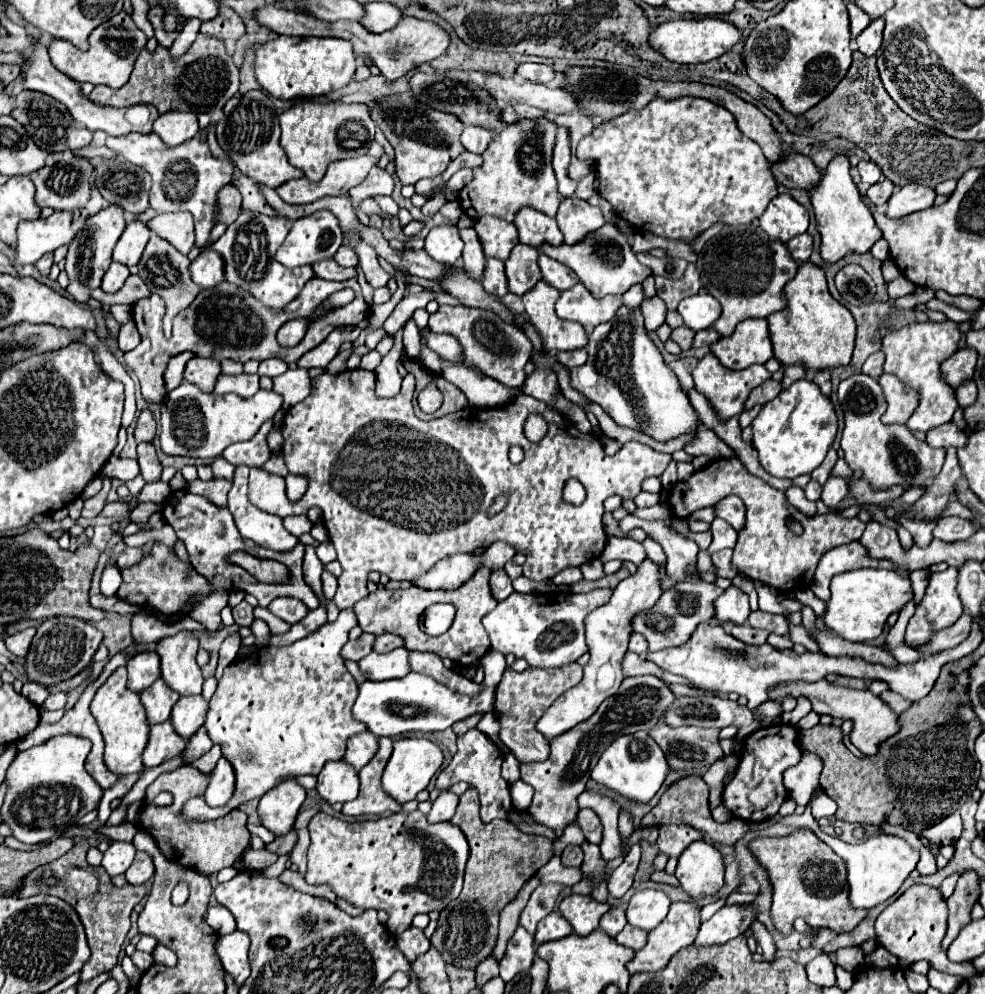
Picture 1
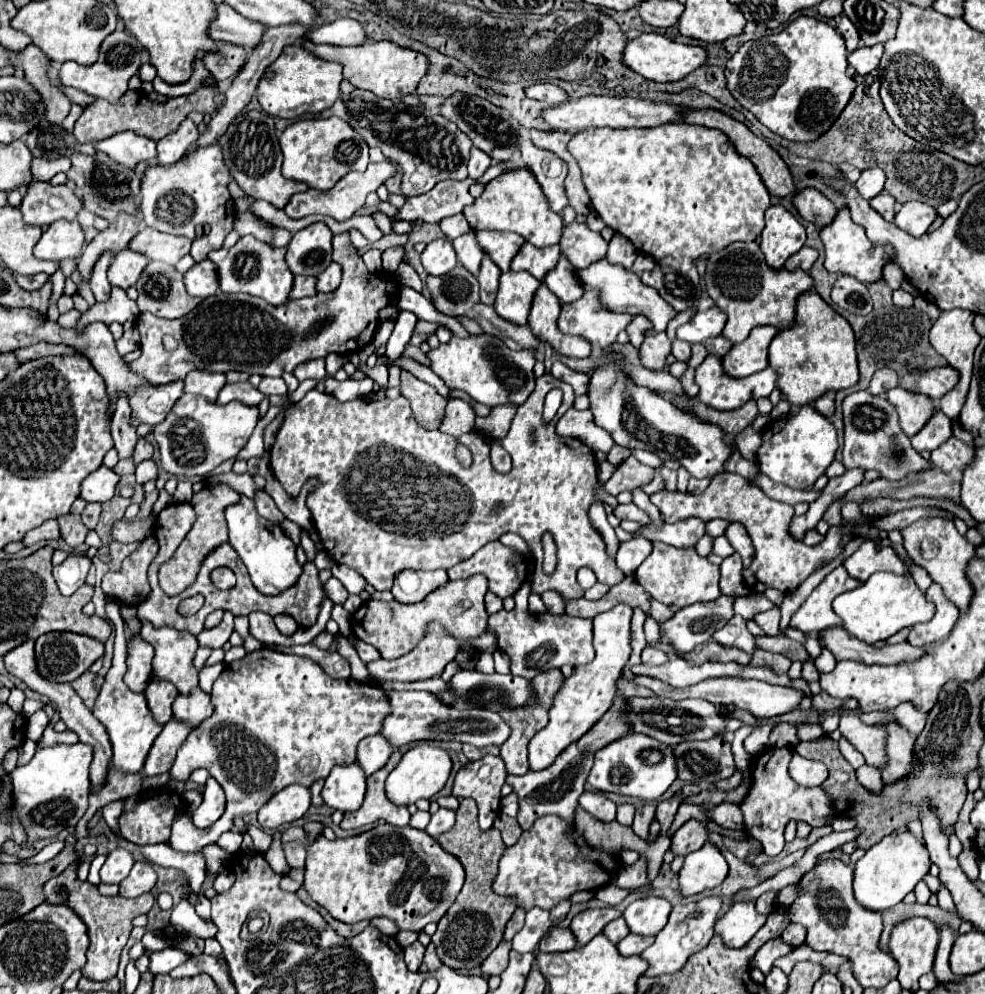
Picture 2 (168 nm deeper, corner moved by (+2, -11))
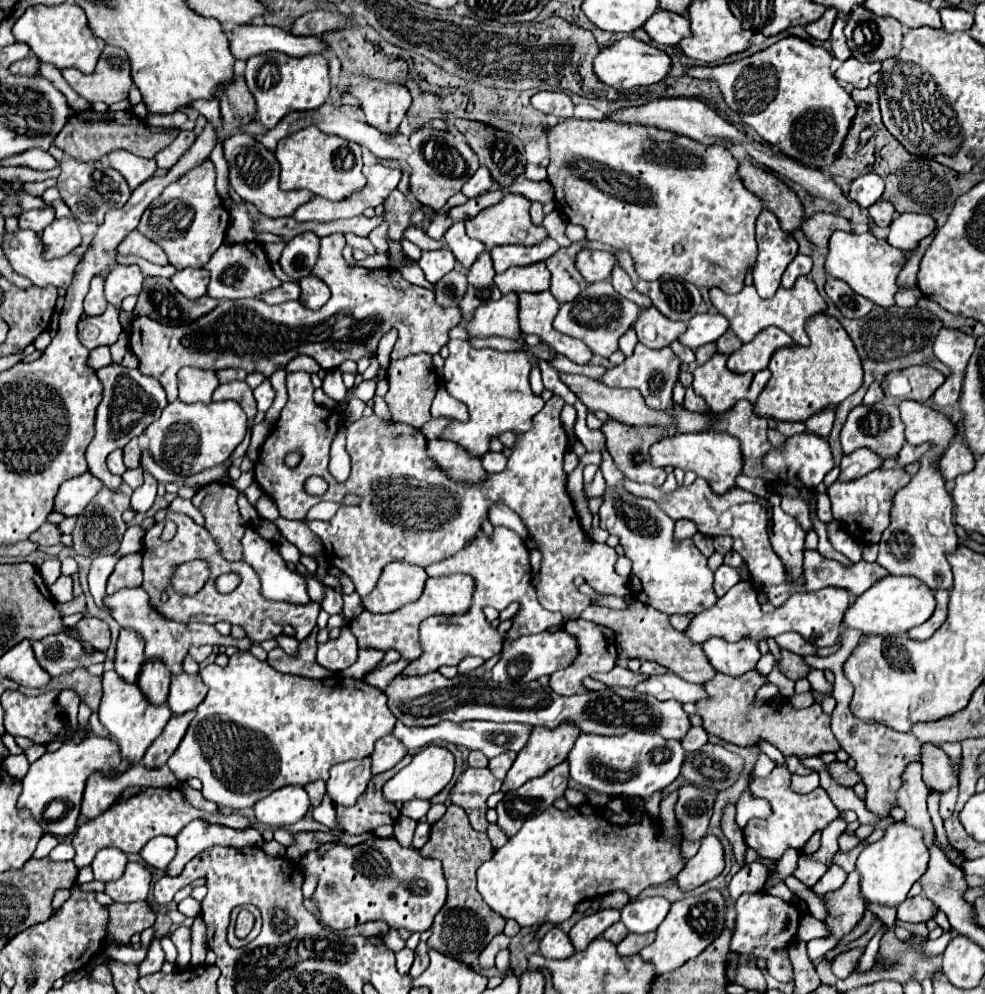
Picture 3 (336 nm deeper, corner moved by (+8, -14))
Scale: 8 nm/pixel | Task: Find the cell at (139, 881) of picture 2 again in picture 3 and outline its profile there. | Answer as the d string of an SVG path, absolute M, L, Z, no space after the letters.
M129 862L125 874L119 880L105 884L105 894L111 896L115 902L145 900L149 892L149 882L151 882L151 872L137 862Z

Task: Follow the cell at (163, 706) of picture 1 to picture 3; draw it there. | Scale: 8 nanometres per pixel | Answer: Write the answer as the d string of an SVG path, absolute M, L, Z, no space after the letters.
M149 658L141 668L137 684L151 704L163 704L169 696L169 678L171 672L167 666L159 658Z

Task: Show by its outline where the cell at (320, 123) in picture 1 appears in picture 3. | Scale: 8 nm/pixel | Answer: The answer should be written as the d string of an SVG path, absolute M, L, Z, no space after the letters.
M307 126L291 138L283 138L277 144L275 158L281 166L281 190L311 190L315 196L339 202L363 190L363 186L367 184L361 172L361 146L345 138L321 134L317 126Z

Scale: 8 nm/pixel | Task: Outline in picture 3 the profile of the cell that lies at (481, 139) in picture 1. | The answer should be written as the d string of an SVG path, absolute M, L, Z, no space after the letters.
M481 166L481 168L477 170L477 174L475 174L473 178L469 178L469 182L465 182L465 186L463 186L461 192L463 192L467 198L477 198L477 196L489 192L491 186L493 186L493 180L489 178L489 170L485 170L485 168Z

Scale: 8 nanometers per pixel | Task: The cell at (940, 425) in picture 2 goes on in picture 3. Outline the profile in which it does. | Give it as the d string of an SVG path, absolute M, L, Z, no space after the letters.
M905 444L905 446L901 448L901 452L899 452L897 462L899 462L901 466L907 466L907 464L911 464L911 462L917 462L919 456L921 456L925 450L927 450L927 446L911 446L911 444Z

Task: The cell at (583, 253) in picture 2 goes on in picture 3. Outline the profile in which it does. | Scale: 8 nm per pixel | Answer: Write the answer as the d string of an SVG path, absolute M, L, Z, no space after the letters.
M581 250L577 254L577 270L587 282L607 280L613 272L613 266L615 266L615 258L611 252Z

